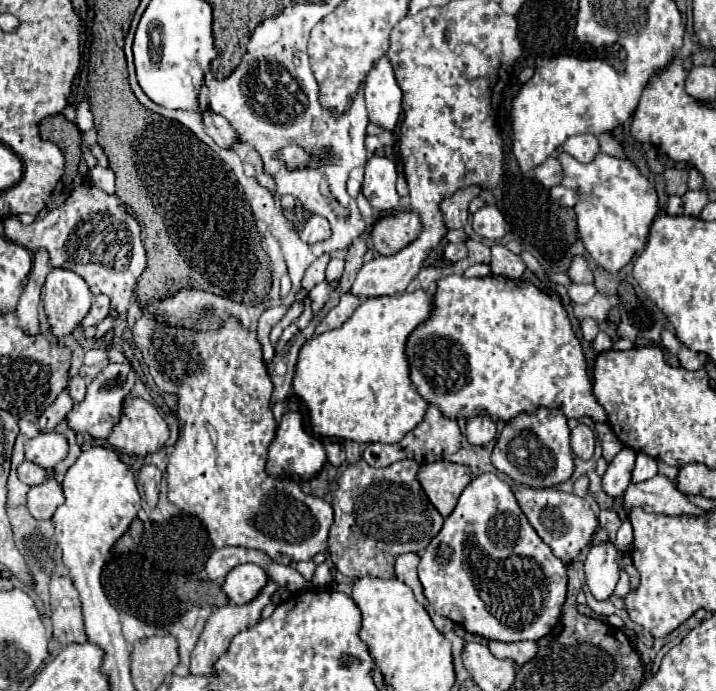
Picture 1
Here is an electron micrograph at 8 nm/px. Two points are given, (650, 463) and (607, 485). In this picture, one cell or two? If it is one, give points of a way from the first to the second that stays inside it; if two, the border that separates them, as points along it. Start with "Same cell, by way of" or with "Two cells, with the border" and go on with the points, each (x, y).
Two cells, with the border (633, 484), (631, 477), (637, 455)

